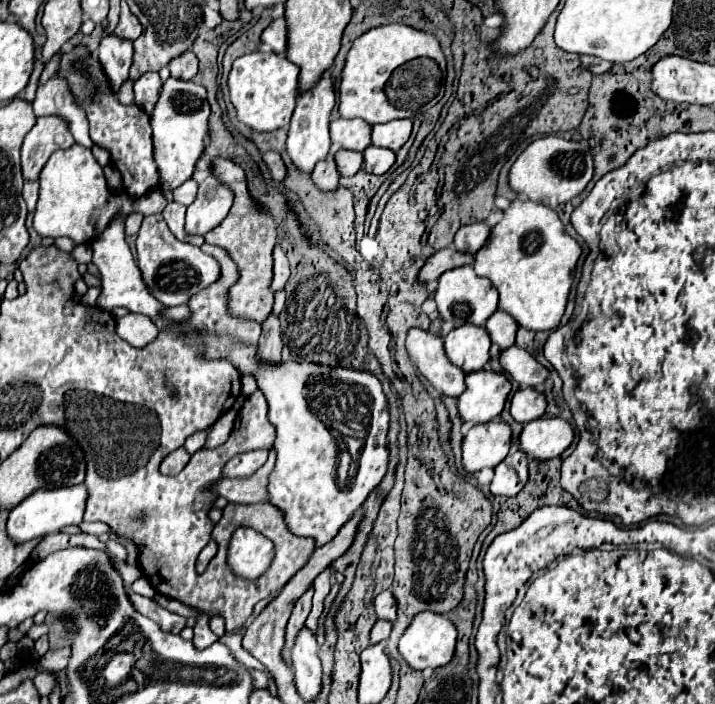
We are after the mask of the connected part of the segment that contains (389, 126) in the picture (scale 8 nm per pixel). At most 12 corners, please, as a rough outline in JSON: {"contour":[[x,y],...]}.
{"contour":[[412,121],[372,127],[372,145],[398,151],[412,133]]}

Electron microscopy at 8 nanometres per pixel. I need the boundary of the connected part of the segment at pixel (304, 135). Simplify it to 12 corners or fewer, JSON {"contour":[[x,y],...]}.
{"contour":[[330,71],[298,97],[286,151],[312,173],[330,151]]}

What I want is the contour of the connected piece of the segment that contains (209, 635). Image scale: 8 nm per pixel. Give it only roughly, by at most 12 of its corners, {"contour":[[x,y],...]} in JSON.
{"contour":[[206,613],[196,615],[194,639],[198,649],[218,639]]}

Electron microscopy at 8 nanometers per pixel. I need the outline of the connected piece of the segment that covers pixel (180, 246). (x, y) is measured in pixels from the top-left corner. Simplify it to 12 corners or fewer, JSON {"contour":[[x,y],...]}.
{"contour":[[161,214],[136,238],[148,291],[166,307],[216,281],[216,259],[178,241]]}

